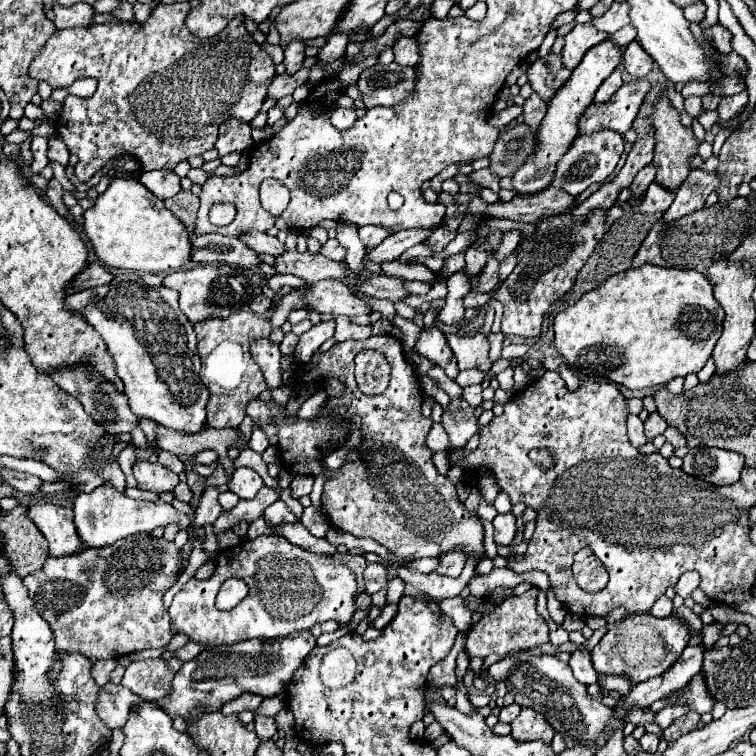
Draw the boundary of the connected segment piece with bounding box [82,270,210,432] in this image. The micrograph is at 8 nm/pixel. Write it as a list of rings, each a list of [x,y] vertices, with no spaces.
[[[120,270],[114,272],[106,300],[110,316],[96,302],[88,304],[82,314],[106,342],[106,350],[116,364],[116,374],[124,382],[130,410],[166,428],[200,432],[206,422],[210,392],[198,376],[200,356],[196,352],[196,334],[178,308],[178,294],[166,286],[148,286],[138,272]]]

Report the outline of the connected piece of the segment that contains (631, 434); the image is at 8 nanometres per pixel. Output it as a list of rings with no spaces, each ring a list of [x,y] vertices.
[[[630,414],[628,420],[626,420],[626,424],[628,424],[628,438],[630,438],[630,442],[632,442],[634,448],[640,448],[642,444],[647,443],[644,428],[642,428],[642,420],[636,414]]]

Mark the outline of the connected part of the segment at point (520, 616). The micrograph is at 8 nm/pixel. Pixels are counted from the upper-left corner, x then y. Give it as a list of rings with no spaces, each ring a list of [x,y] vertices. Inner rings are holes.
[[[530,588],[520,596],[506,598],[502,606],[496,608],[496,612],[482,616],[482,620],[468,632],[466,652],[468,656],[488,656],[488,654],[504,656],[508,652],[514,652],[520,648],[536,648],[546,642],[550,642],[548,622],[536,610],[536,588]]]

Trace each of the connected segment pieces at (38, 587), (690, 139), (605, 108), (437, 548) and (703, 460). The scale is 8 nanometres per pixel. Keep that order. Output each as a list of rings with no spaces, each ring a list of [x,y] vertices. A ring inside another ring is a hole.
[[[136,534],[124,540],[118,540],[112,546],[104,548],[88,548],[80,554],[48,558],[44,568],[24,578],[24,586],[28,588],[28,596],[32,598],[40,616],[50,624],[56,636],[56,664],[48,670],[48,682],[56,684],[60,676],[60,660],[68,656],[68,652],[82,654],[86,658],[98,660],[114,660],[144,648],[162,648],[172,640],[170,616],[162,606],[164,592],[174,584],[180,572],[180,548],[174,542],[166,542],[164,538],[154,538],[152,534]]]
[[[660,94],[656,104],[652,106],[652,114],[650,114],[650,128],[656,132],[656,148],[654,148],[654,166],[656,166],[656,182],[660,186],[666,186],[670,190],[676,190],[684,178],[688,176],[690,172],[690,158],[696,154],[696,148],[698,148],[698,142],[692,134],[690,128],[684,128],[680,124],[680,114],[678,110],[670,104],[668,96],[666,94]]]
[[[636,80],[624,84],[612,96],[612,100],[604,104],[592,102],[578,120],[578,134],[592,134],[598,132],[600,128],[612,128],[620,134],[626,134],[632,126],[632,120],[638,114],[638,108],[648,88],[650,88],[648,80]]]
[[[384,334],[370,336],[366,340],[338,342],[324,354],[316,352],[306,366],[300,370],[296,368],[296,374],[298,382],[314,386],[322,384],[326,376],[336,376],[346,382],[346,392],[340,398],[328,398],[332,412],[344,418],[342,424],[334,424],[322,416],[302,422],[296,418],[284,420],[284,408],[276,402],[268,406],[262,400],[252,400],[246,406],[246,414],[254,418],[254,424],[258,426],[270,422],[278,424],[278,446],[284,468],[306,476],[318,476],[322,472],[326,444],[338,448],[338,440],[344,438],[344,432],[350,432],[352,422],[360,428],[362,444],[358,452],[352,452],[340,470],[328,474],[328,482],[324,484],[322,504],[326,506],[334,528],[358,538],[374,538],[400,560],[440,558],[454,548],[464,550],[466,558],[476,558],[476,562],[486,556],[484,524],[480,522],[480,516],[466,510],[466,506],[458,500],[454,484],[446,476],[436,474],[432,452],[424,444],[432,420],[420,414],[420,382],[396,338]],[[364,348],[384,352],[392,366],[392,380],[382,396],[364,396],[356,386],[354,356]]]
[[[692,448],[684,456],[682,470],[714,486],[730,486],[740,480],[744,456],[720,448]]]

